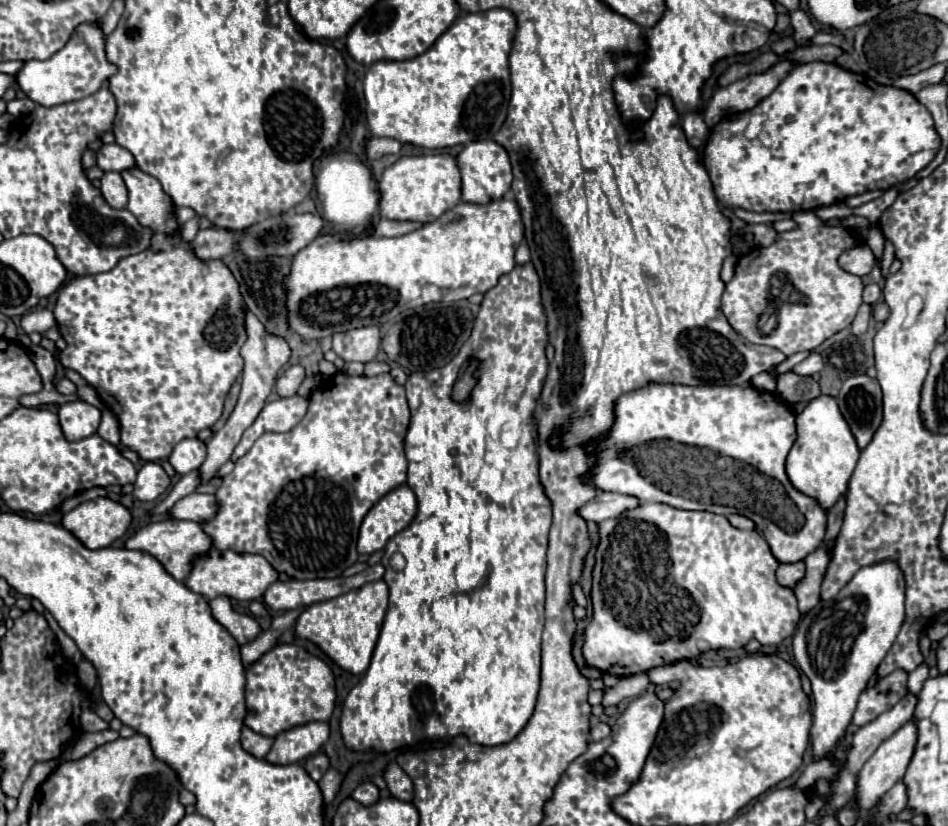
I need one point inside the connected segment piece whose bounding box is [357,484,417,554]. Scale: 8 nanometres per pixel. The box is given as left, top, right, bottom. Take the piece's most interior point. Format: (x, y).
(394, 511)

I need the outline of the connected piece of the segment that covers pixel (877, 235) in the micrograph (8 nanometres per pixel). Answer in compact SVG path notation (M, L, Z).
M871 224L871 226L869 226L867 246L873 250L873 254L877 256L877 260L881 260L881 254L883 254L883 246L885 246L885 236L883 236L883 232L881 232L879 224Z

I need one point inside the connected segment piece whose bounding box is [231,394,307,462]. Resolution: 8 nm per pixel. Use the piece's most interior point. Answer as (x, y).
(280, 416)

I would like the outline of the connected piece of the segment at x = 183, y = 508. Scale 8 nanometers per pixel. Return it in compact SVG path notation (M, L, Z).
M189 494L185 498L181 498L179 502L175 502L175 506L171 508L171 516L175 520L193 520L193 522L201 522L207 518L213 518L217 510L215 504L215 496L213 494Z

